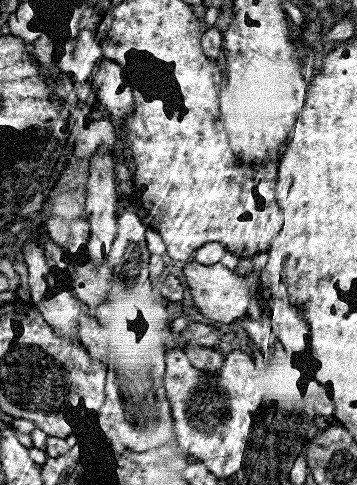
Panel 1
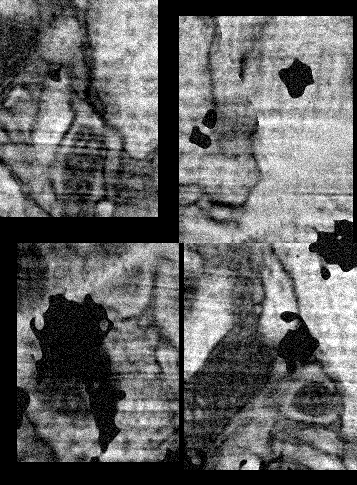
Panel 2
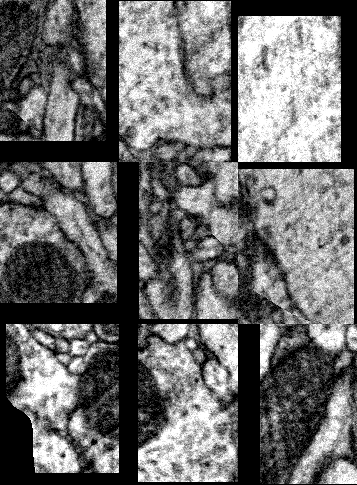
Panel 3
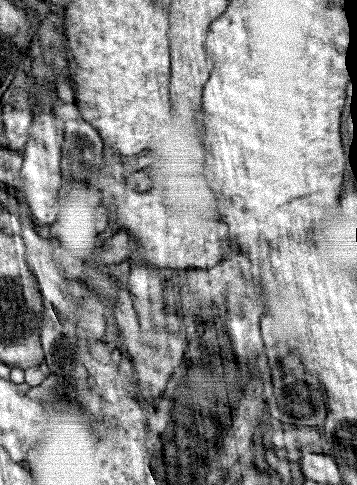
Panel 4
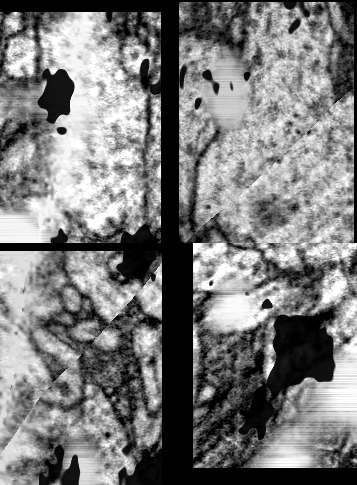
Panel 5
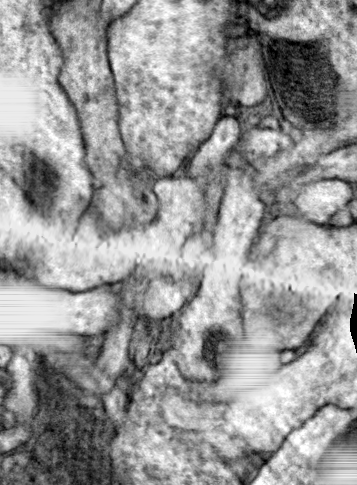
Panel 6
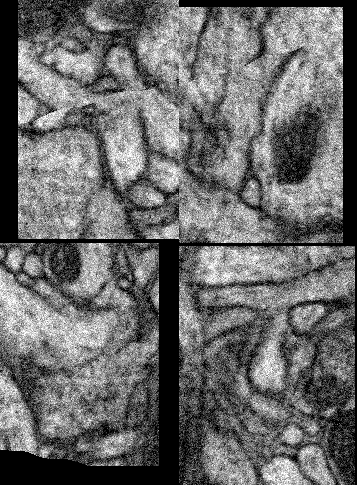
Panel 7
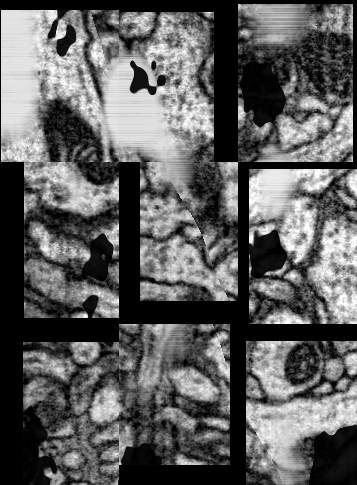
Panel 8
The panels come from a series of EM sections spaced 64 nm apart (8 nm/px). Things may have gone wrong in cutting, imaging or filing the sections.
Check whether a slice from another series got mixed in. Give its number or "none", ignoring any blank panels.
none

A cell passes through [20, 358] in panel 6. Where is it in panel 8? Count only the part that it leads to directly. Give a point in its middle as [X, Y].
[108, 402]

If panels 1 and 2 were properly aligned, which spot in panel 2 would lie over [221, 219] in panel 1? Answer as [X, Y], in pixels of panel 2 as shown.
[201, 161]

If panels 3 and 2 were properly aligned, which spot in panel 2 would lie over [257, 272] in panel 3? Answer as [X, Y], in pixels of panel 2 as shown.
[270, 291]

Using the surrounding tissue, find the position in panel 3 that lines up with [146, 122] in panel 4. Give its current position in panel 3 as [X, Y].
[157, 106]

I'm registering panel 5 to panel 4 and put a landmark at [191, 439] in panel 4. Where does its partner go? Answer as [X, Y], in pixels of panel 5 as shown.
[216, 455]

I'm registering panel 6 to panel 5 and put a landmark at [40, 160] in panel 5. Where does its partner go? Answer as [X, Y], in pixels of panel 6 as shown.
[230, 80]

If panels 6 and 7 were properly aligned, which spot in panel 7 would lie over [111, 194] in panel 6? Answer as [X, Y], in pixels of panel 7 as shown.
[234, 156]

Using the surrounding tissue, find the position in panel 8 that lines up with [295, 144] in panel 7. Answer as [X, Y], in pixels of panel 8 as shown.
[75, 157]

